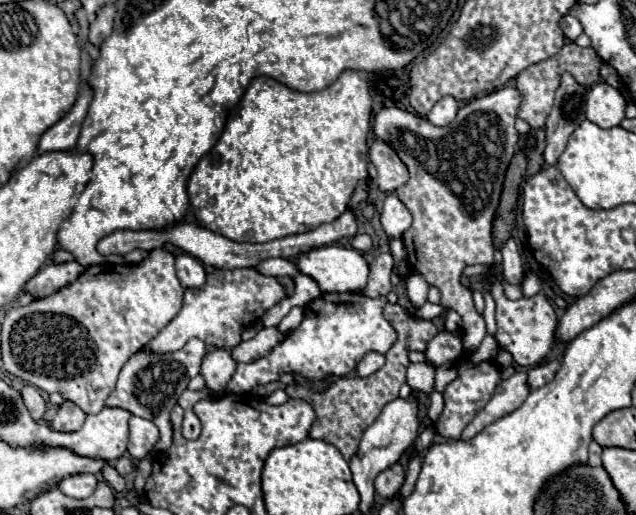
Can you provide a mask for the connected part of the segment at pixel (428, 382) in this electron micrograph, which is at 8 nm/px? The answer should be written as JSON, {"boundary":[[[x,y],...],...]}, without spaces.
{"boundary":[[[426,362],[408,366],[408,384],[418,392],[430,394],[434,388],[434,376],[436,376],[436,368],[428,366]]]}

